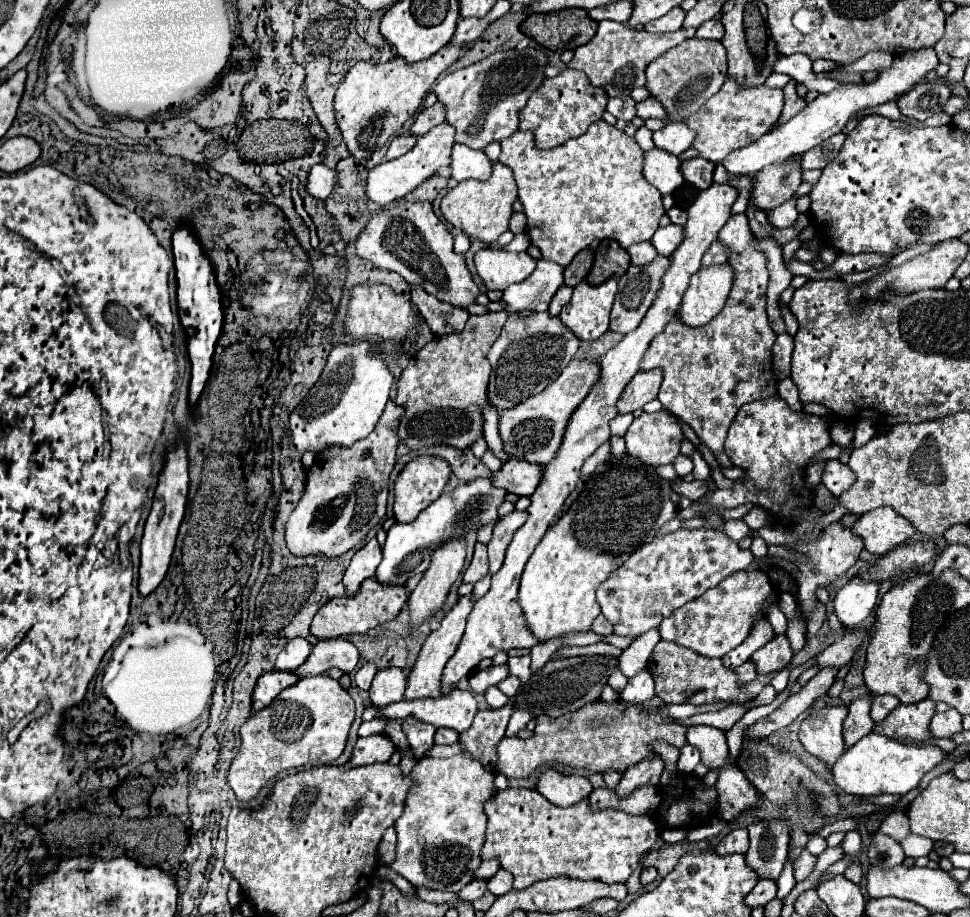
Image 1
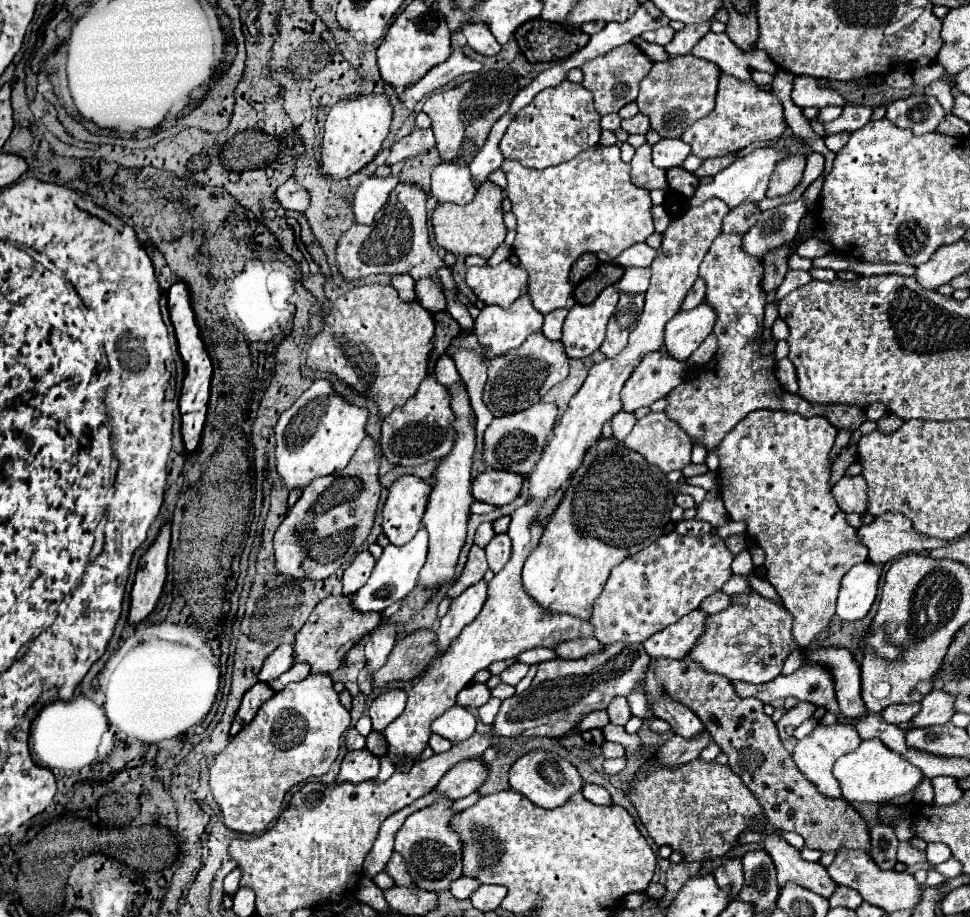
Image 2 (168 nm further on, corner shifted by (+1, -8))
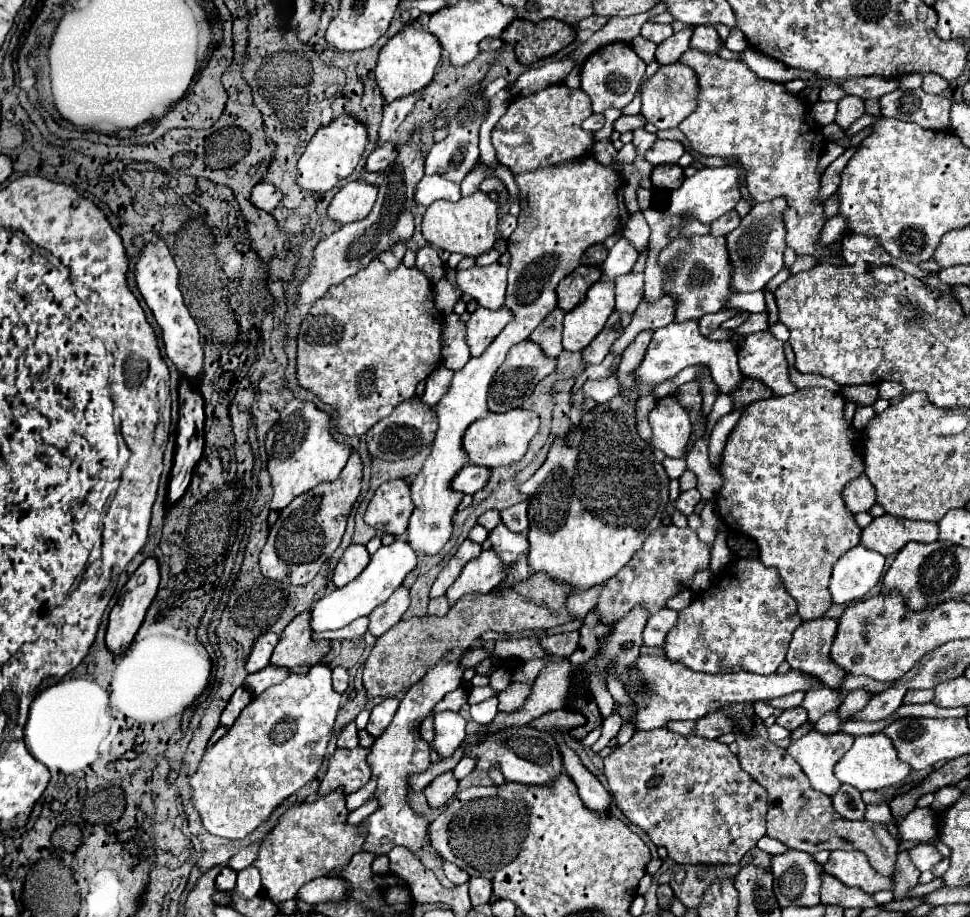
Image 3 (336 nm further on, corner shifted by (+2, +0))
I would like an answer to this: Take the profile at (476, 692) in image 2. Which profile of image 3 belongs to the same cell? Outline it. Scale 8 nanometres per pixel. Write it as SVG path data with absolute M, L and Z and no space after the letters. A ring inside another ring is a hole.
M457 688L457 690L449 692L441 702L437 702L431 714L439 714L439 712L445 712L445 710L459 712L459 708L461 708L465 702L467 702L467 692L465 692L463 688Z

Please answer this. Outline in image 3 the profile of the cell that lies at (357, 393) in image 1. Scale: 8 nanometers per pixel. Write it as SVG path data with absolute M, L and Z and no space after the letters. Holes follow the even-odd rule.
M291 400L275 426L267 432L265 452L267 452L267 472L271 476L273 498L269 508L281 512L297 496L309 492L321 482L333 482L339 478L341 470L349 460L349 446L339 444L329 434L329 414L317 410L311 402Z

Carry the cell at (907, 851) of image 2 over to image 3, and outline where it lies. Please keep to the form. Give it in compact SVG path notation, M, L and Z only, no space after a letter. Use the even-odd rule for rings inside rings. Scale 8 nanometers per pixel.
M917 844L911 848L911 860L921 872L925 872L931 870L937 862L941 862L943 856L937 852L933 844Z

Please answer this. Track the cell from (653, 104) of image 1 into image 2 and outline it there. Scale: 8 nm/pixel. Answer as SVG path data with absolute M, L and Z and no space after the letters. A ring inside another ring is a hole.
M636 114L628 120L622 120L622 128L628 132L628 134L646 134L650 130L650 120L646 120L644 114Z

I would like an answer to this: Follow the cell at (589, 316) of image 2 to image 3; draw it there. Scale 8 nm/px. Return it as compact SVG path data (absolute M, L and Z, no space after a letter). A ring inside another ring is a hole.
M597 280L589 290L585 302L565 314L563 348L581 352L605 326L615 306L615 282Z

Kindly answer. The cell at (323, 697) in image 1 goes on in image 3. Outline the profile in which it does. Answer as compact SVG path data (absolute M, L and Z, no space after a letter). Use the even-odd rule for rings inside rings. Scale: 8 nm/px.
M315 664L307 674L291 674L285 682L271 686L255 696L249 706L243 708L227 734L205 750L199 770L189 782L191 802L201 816L203 828L209 834L229 840L245 838L267 820L275 806L279 806L285 798L313 780L327 752L333 722L339 710L339 700L341 696L331 688L331 668L325 664Z

